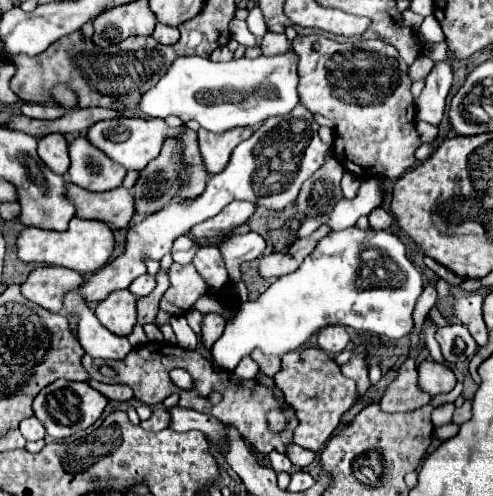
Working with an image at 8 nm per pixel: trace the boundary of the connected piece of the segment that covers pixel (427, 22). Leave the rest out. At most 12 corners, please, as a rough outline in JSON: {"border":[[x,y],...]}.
{"border":[[434,15],[422,21],[420,33],[428,43],[446,39]]}

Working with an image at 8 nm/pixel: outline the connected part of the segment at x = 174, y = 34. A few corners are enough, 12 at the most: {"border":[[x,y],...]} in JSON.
{"border":[[158,23],[152,37],[158,43],[174,45],[180,39],[176,27]]}

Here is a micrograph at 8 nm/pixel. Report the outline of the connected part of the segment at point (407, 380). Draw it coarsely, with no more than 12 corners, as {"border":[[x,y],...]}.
{"border":[[420,347],[400,365],[378,405],[386,413],[414,411],[430,403],[416,385],[416,357]]}

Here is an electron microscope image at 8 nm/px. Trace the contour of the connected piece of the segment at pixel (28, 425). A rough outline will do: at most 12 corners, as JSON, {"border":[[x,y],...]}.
{"border":[[36,417],[20,423],[20,433],[28,441],[46,437],[44,425]]}

